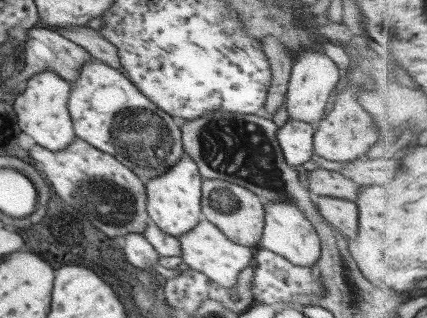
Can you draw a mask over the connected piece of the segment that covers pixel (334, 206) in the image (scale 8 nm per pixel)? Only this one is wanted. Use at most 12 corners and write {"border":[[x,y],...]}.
{"border":[[318,196],[324,221],[347,239],[357,233],[355,202]]}

